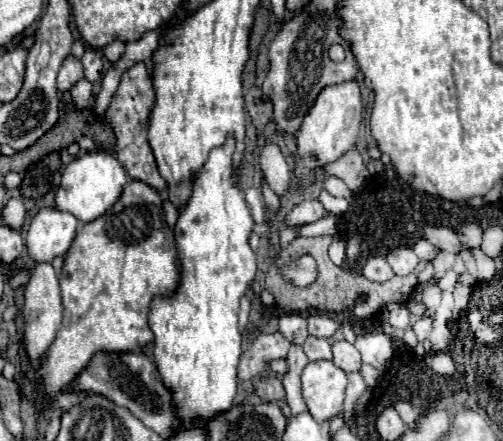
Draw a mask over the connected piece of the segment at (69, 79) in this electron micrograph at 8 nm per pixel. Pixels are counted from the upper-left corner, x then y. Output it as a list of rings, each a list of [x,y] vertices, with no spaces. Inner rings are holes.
[[[68,55],[58,73],[58,89],[64,93],[80,79],[82,79],[82,61],[76,59],[74,55]]]

